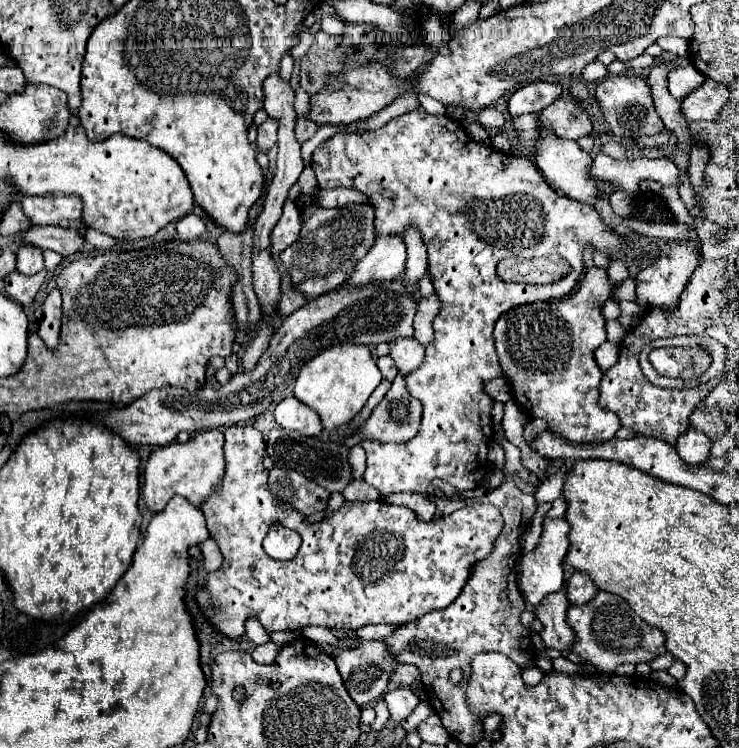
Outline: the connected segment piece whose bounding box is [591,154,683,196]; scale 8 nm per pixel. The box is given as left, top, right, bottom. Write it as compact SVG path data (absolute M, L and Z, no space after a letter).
M597 154L591 164L591 174L597 180L621 186L627 196L633 196L639 192L641 180L655 180L661 186L679 186L683 170L673 160L613 160L605 154Z

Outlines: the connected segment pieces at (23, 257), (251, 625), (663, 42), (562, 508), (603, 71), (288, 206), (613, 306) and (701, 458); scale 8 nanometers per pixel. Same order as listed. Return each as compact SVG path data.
M21 246L17 252L17 270L25 276L33 276L43 270L43 250Z
M247 618L245 622L245 634L255 642L255 644L263 644L263 642L269 642L269 636L265 632L265 628L259 624L259 620L255 618Z
M661 38L657 42L669 56L687 56L687 48L689 48L689 42L683 40L683 38Z
M559 497L552 503L552 508L546 514L546 518L562 518L567 510L567 502L563 497Z
M593 60L591 64L585 66L585 70L583 70L581 76L589 84L591 82L599 82L599 80L603 80L603 76L607 76L607 66L603 62L599 62L599 60Z
M287 200L283 204L283 216L279 218L277 226L271 232L271 254L281 254L297 236L301 230L301 214L295 202Z
M609 298L609 300L603 304L601 312L603 312L603 318L605 318L605 320L615 320L615 318L619 316L619 304L617 304L617 300L615 300L615 298Z
M689 428L687 432L683 432L683 436L679 436L675 450L677 450L677 454L681 456L683 462L699 464L699 462L705 462L709 458L711 440L703 432Z

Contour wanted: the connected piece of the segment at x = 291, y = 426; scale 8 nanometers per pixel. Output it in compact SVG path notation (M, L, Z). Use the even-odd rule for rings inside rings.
M293 396L283 398L275 406L275 420L287 432L299 432L303 436L317 436L321 432L319 416L315 416L305 404L299 404Z

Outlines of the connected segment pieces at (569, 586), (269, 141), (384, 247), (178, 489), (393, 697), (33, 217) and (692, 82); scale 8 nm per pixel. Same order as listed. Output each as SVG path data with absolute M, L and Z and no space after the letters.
M573 572L565 582L565 594L571 606L581 606L587 604L597 594L597 588L593 586L587 574Z
M267 118L259 128L257 128L257 140L255 140L255 150L257 152L269 152L277 142L277 124L275 120Z
M397 236L375 240L373 248L355 266L347 286L365 286L375 280L395 280L405 268L405 242Z
M209 428L209 430L197 432L185 444L171 442L167 446L159 446L157 450L153 450L149 454L145 476L143 476L143 486L141 486L141 496L143 496L145 506L153 514L157 514L167 506L169 498L183 496L195 508L201 508L201 504L211 494L215 494L215 490L223 482L223 474L225 474L223 444L225 444L223 432L219 428Z
M399 686L399 688L395 688L395 690L389 690L389 692L383 696L383 700L387 702L389 712L391 712L391 718L393 718L395 722L405 720L405 718L415 710L415 706L417 706L417 702L419 702L417 694L415 694L411 688L407 688L407 686Z
M23 196L21 198L23 214L31 224L59 224L59 220L81 220L81 204L73 196Z
M675 68L669 72L669 94L681 102L685 100L693 90L697 90L705 82L705 76L695 72L695 68Z

